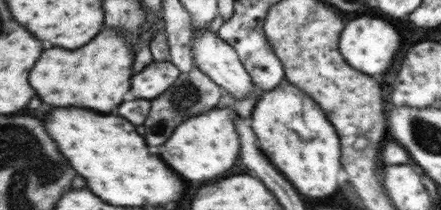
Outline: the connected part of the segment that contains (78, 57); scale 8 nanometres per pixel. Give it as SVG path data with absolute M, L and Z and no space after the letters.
M104 29L86 49L46 49L42 61L30 71L30 85L34 85L38 99L52 107L86 107L98 113L110 113L122 103L124 93L130 89L130 65L132 53L124 37Z

